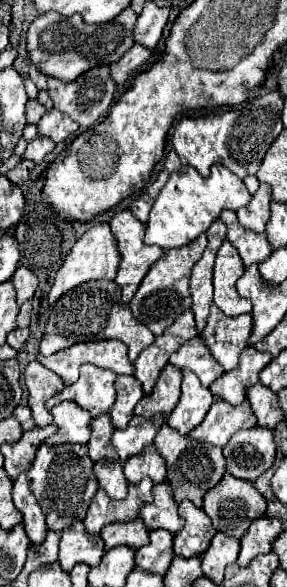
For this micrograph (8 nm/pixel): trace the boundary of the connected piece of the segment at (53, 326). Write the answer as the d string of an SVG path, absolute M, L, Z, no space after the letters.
M94 280L94 282L86 282L80 284L78 288L74 288L72 292L64 294L52 308L50 318L48 318L48 326L40 344L40 352L44 356L50 356L58 350L70 348L72 344L78 342L92 342L92 340L122 340L128 346L128 356L134 362L138 358L138 354L152 344L154 334L142 324L138 322L128 304L124 304L120 300L120 286L116 286L116 282L110 280Z

